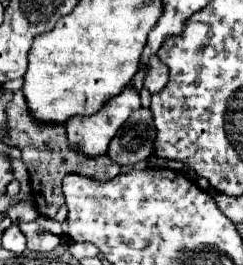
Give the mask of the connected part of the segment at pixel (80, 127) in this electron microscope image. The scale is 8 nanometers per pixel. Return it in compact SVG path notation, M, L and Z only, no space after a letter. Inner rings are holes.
M129 85L121 95L109 99L109 103L105 103L105 107L97 111L97 115L69 119L67 123L69 147L87 157L105 155L109 141L113 139L121 123L125 123L125 119L129 119L129 115L139 107L141 107L139 93L133 91L133 87Z

